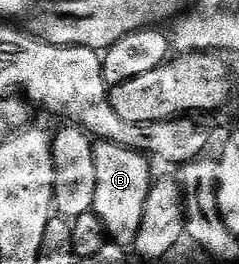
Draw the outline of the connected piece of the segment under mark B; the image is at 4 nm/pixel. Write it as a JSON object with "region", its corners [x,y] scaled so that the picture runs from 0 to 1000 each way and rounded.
{"region":[[[414,530],[389,561],[389,625],[406,648],[406,727],[389,727],[381,792],[423,833],[452,905],[477,928],[561,936],[573,879],[590,879],[590,841],[607,818],[607,765],[623,758],[632,723],[636,617],[607,583],[556,576],[506,545]]]}

